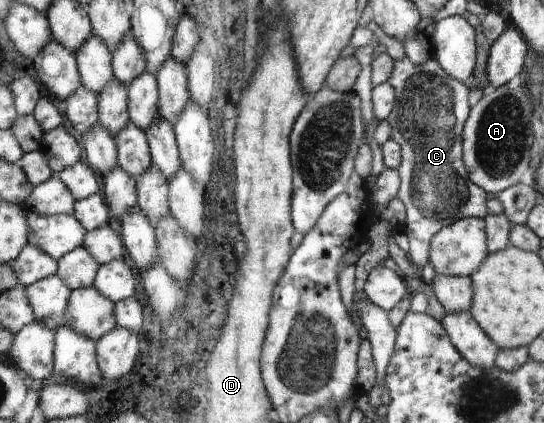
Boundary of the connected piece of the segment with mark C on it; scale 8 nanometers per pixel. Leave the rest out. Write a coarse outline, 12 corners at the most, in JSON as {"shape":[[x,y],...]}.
{"shape":[[393,59],[386,121],[400,145],[408,258],[491,194],[474,184],[463,133],[469,87]]}

